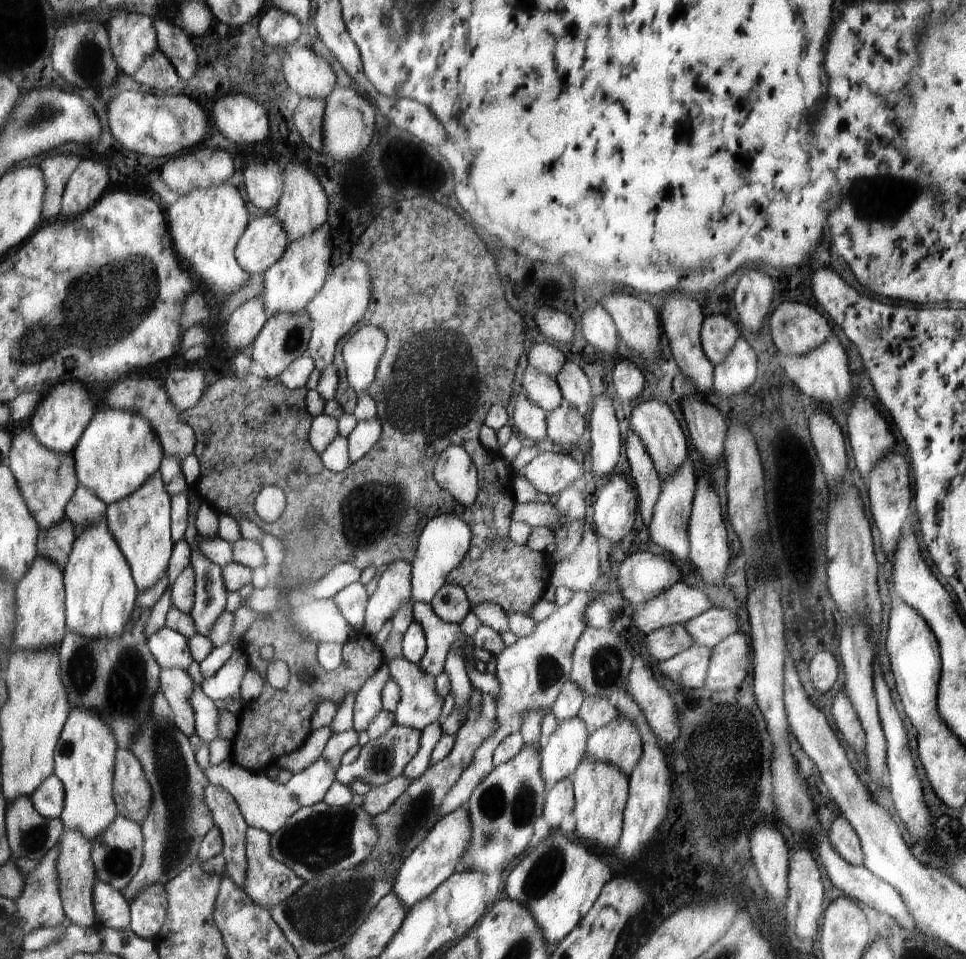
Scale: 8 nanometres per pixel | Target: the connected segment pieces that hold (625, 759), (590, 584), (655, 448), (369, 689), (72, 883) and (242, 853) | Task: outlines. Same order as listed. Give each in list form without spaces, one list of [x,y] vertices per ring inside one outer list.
[[[626,715],[587,736],[586,757],[618,767],[625,775],[634,772],[642,754],[639,727]]]
[[[584,520],[583,535],[577,547],[563,561],[552,566],[550,584],[576,591],[599,591],[601,550],[598,534]]]
[[[646,394],[646,398],[641,399],[640,404],[632,410],[630,416],[631,429],[640,437],[644,443],[654,468],[660,478],[667,477],[673,470],[676,470],[688,457],[688,447],[682,428],[666,403],[655,399],[652,394]]]
[[[387,663],[380,668],[355,692],[353,704],[353,729],[356,732],[366,731],[368,725],[383,709],[381,692],[384,684],[390,678]]]
[[[66,828],[61,840],[62,857],[59,858],[59,880],[62,884],[63,905],[72,923],[96,928],[95,888],[99,876],[93,857],[93,842],[82,831]]]
[[[212,783],[212,786],[208,786],[207,793],[208,804],[214,811],[215,824],[225,836],[226,872],[243,889],[248,868],[246,834],[250,827],[231,792]]]

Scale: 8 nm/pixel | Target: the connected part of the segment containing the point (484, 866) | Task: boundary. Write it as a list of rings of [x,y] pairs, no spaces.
[[[535,744],[524,745],[510,761],[495,766],[473,790],[466,804],[471,817],[471,845],[459,870],[478,869],[490,874],[528,848],[534,819],[542,814],[542,804],[546,804],[541,748],[542,745],[540,749]]]

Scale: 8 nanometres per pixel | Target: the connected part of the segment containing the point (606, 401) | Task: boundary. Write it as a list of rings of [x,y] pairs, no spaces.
[[[598,396],[588,412],[592,440],[592,475],[595,479],[613,473],[622,450],[622,436],[612,400],[608,396]]]

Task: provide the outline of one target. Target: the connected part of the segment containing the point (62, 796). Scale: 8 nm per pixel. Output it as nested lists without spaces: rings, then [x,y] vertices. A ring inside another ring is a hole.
[[[54,773],[31,798],[44,816],[57,819],[63,816],[67,805],[67,786],[60,775]]]

